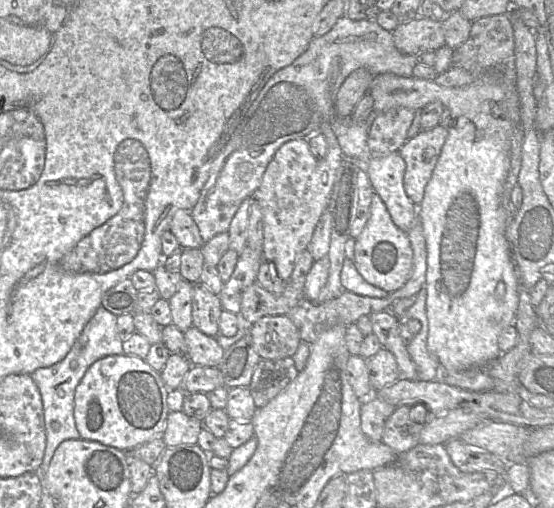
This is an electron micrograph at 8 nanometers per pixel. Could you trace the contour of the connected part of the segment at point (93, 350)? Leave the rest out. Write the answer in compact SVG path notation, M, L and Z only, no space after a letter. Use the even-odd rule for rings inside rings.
M100 306L85 325L68 354L61 361L49 367L38 368L30 374L40 391L46 433L43 460L35 471L41 483L58 445L64 440L80 438L74 420L74 394L86 370L102 357L123 353L123 341L118 337L116 323L117 316L106 310L103 306ZM53 421L59 422L59 428L57 430L51 426Z

